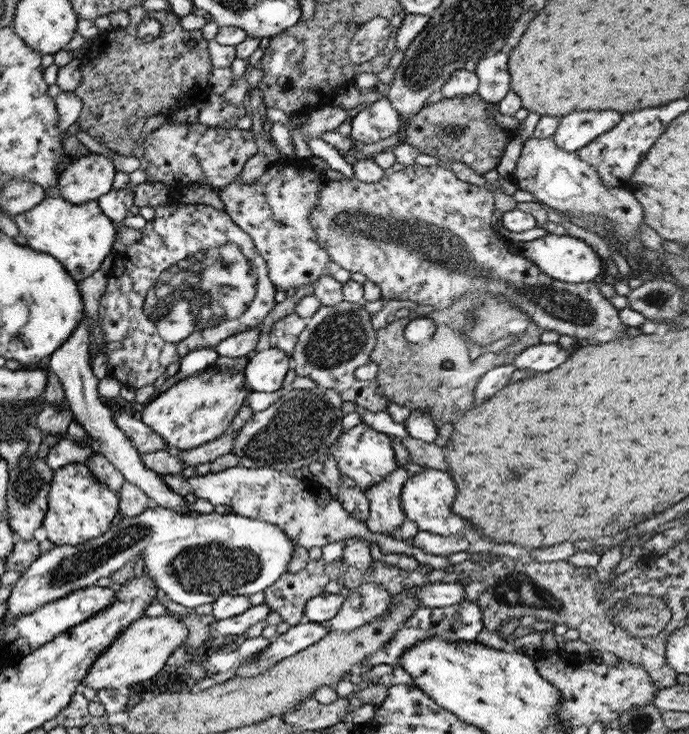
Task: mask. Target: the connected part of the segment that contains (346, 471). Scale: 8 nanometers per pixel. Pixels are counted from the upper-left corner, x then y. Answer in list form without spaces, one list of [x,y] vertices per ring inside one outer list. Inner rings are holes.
[[[358,424],[346,433],[340,434],[330,451],[334,455],[338,470],[344,476],[350,476],[360,492],[366,492],[370,486],[386,480],[394,470],[399,468],[390,436],[373,430],[368,424]]]

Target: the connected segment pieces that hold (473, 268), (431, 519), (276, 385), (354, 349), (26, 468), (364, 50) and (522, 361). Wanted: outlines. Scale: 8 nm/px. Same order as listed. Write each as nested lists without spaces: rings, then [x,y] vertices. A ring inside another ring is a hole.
[[[414,163],[399,172],[388,171],[374,183],[344,178],[325,178],[324,187],[318,193],[318,201],[310,209],[310,224],[316,232],[320,246],[328,252],[332,262],[351,273],[360,272],[367,280],[376,283],[382,299],[414,300],[428,304],[435,310],[446,310],[470,290],[484,290],[500,296],[508,304],[514,304],[526,312],[541,331],[554,330],[575,339],[578,344],[590,339],[598,342],[614,340],[626,328],[620,322],[618,309],[601,293],[593,281],[572,284],[552,278],[534,261],[528,259],[515,245],[500,240],[494,229],[494,196],[486,187],[460,180],[450,170],[437,166],[419,166]]]
[[[422,468],[421,472],[412,474],[404,482],[402,488],[402,507],[407,520],[416,522],[419,530],[430,531],[442,536],[456,536],[464,538],[468,534],[476,534],[474,525],[466,518],[461,518],[453,512],[452,504],[456,500],[458,488],[450,474],[438,469]]]
[[[258,348],[245,368],[248,389],[255,392],[276,392],[283,389],[283,382],[290,370],[290,356],[278,348]]]
[[[342,299],[336,306],[321,305],[320,309],[308,318],[306,328],[298,336],[294,352],[290,356],[296,363],[297,376],[310,378],[310,381],[323,388],[336,390],[343,402],[354,402],[369,412],[381,412],[386,411],[391,403],[381,394],[379,383],[375,379],[358,380],[354,375],[357,368],[371,362],[370,354],[374,346],[376,346],[376,330],[372,325],[372,315],[364,309],[362,302],[348,302]]]
[[[23,452],[17,466],[10,469],[10,482],[6,496],[8,512],[8,524],[12,532],[22,540],[32,540],[34,532],[40,528],[47,512],[47,497],[50,490],[50,482],[54,477],[54,471],[46,464],[44,459],[34,455],[28,458]]]
[[[376,17],[359,28],[352,36],[348,47],[348,58],[352,64],[364,64],[373,59],[388,42],[393,29],[389,21]]]
[[[540,343],[525,348],[511,363],[517,370],[530,370],[530,372],[550,372],[552,368],[566,362],[568,354],[557,343]]]

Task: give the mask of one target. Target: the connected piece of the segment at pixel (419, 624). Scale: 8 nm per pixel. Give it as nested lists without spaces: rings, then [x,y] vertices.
[[[460,601],[458,604],[440,608],[418,607],[406,619],[406,623],[400,627],[396,635],[381,650],[364,659],[362,664],[355,666],[353,672],[358,673],[360,666],[366,666],[366,664],[370,664],[370,666],[376,666],[377,664],[390,664],[393,667],[398,666],[400,656],[408,650],[411,650],[414,646],[417,646],[420,641],[428,639],[428,636],[438,636],[438,639],[443,639],[447,642],[476,642],[478,634],[482,632],[482,628],[484,627],[481,608],[477,603],[472,603],[471,601]]]

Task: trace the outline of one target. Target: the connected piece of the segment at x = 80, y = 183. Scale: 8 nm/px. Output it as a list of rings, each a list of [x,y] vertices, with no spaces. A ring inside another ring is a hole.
[[[89,153],[70,161],[61,172],[56,193],[70,204],[86,204],[98,200],[113,189],[117,170],[105,155]]]

